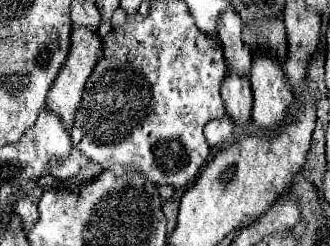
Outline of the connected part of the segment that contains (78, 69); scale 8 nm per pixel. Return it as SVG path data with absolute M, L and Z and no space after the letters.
M73 27L73 33L71 33L71 49L69 49L69 55L67 55L67 61L65 65L61 67L61 73L57 75L53 87L49 89L49 95L47 95L47 107L61 117L61 123L67 131L71 131L73 127L73 121L75 121L75 113L77 113L77 107L81 103L81 95L83 95L83 89L85 89L85 81L89 79L93 67L97 65L97 61L103 57L103 47L101 47L101 39L97 37L95 31L91 29L85 29L85 27Z

